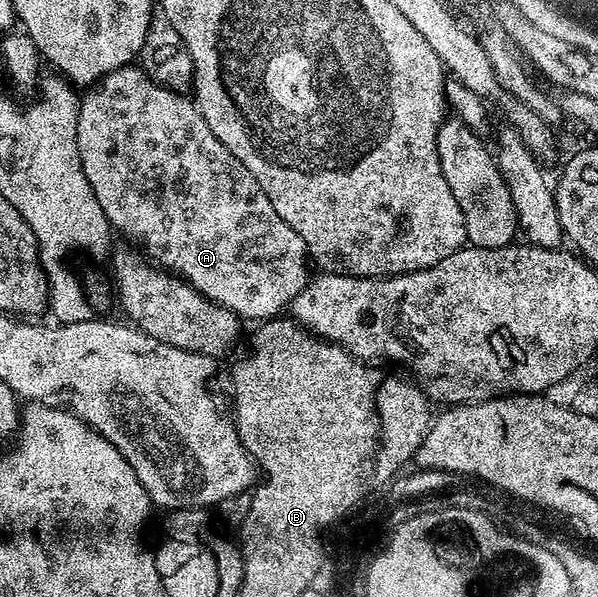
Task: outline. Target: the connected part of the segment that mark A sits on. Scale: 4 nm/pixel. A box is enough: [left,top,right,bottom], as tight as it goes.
[77,65,309,320]

